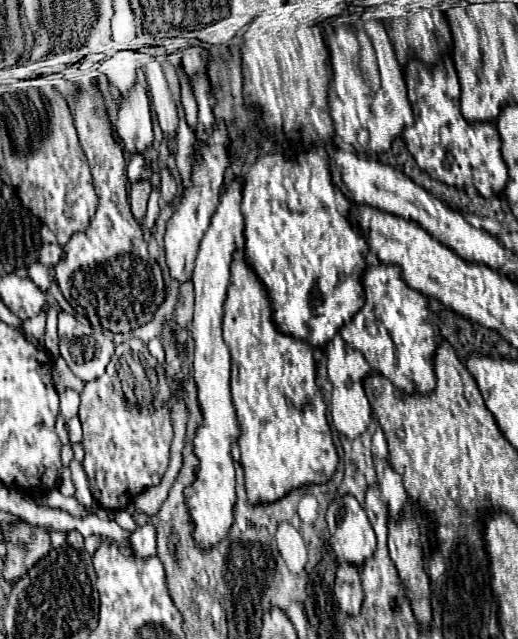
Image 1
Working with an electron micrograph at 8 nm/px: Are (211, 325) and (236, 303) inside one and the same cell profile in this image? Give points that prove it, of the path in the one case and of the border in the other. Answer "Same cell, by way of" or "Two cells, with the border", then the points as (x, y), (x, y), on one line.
Two cells, with the border (233, 402), (230, 390), (230, 353), (229, 348), (223, 341), (222, 322), (227, 291), (231, 286), (231, 265), (235, 253), (244, 250)

